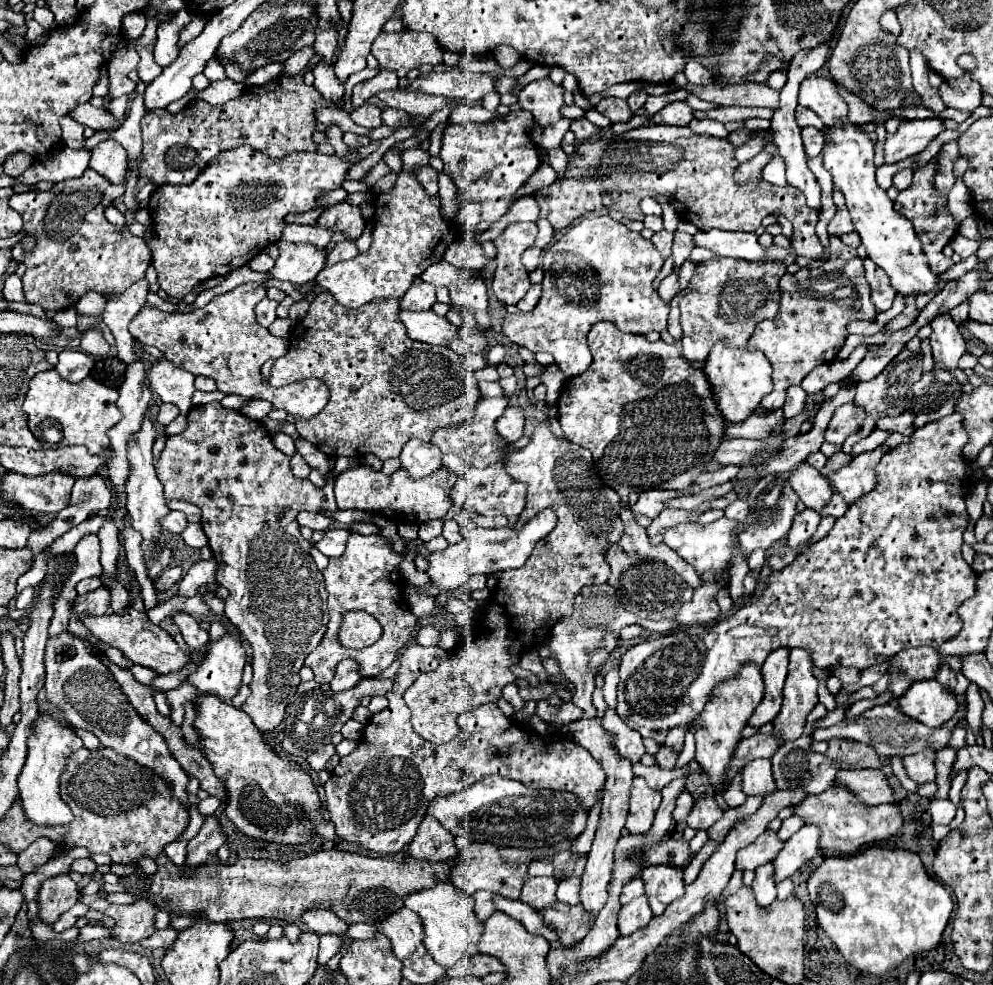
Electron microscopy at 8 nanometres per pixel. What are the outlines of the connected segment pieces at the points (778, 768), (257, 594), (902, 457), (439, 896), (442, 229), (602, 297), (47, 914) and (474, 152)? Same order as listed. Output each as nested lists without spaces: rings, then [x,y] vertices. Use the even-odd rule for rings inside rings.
[[[807,717],[807,725],[803,729],[803,735],[795,741],[787,741],[777,749],[777,753],[771,757],[773,761],[773,775],[779,789],[797,789],[801,787],[807,795],[821,795],[821,791],[835,785],[835,777],[839,773],[839,765],[831,761],[825,753],[815,753],[811,749],[811,731],[813,731],[813,717]]]
[[[217,401],[193,407],[193,411],[187,415],[185,431],[167,439],[155,467],[165,487],[165,499],[189,501],[203,511],[201,527],[209,539],[213,557],[219,563],[217,583],[229,589],[225,615],[251,647],[253,681],[249,685],[251,695],[247,697],[243,711],[253,719],[259,731],[271,731],[281,723],[285,707],[297,691],[301,681],[299,669],[305,661],[305,655],[317,647],[327,631],[329,611],[325,581],[309,555],[311,541],[301,537],[295,517],[299,511],[337,511],[333,497],[335,475],[329,471],[329,475],[325,475],[323,487],[315,487],[309,479],[293,477],[289,457],[273,445],[271,433],[265,429],[265,425],[245,417],[239,411],[225,409]]]
[[[951,413],[939,421],[927,423],[921,429],[915,429],[911,435],[909,443],[901,443],[899,447],[895,447],[893,451],[889,451],[889,455],[885,455],[885,459],[881,459],[881,463],[877,465],[877,475],[879,475],[879,483],[873,489],[873,495],[865,495],[865,499],[859,499],[857,503],[853,503],[847,513],[843,517],[837,519],[837,523],[833,525],[833,529],[829,531],[827,537],[823,537],[821,541],[813,543],[813,547],[809,547],[809,551],[805,555],[799,555],[791,565],[787,565],[783,571],[777,571],[769,577],[769,587],[765,589],[765,593],[761,595],[761,599],[751,597],[751,601],[743,603],[739,607],[739,611],[733,611],[727,619],[721,619],[709,627],[701,627],[701,625],[693,625],[687,629],[679,629],[673,631],[661,639],[655,641],[643,641],[635,647],[631,647],[623,659],[621,659],[621,667],[619,667],[619,675],[621,681],[617,685],[617,713],[619,717],[635,731],[641,733],[641,737],[651,737],[657,743],[663,743],[667,733],[677,727],[677,725],[687,725],[691,721],[697,719],[697,715],[703,711],[705,703],[711,699],[713,689],[717,685],[721,685],[723,681],[729,681],[731,677],[735,677],[743,665],[753,663],[757,667],[763,665],[763,661],[767,659],[767,655],[779,647],[801,647],[801,649],[809,649],[813,655],[813,665],[819,669],[831,669],[835,665],[847,665],[847,667],[857,667],[857,669],[867,669],[871,665],[883,663],[887,657],[893,657],[895,653],[909,649],[909,647],[919,647],[919,645],[929,645],[929,647],[941,647],[941,643],[945,643],[947,639],[951,639],[953,635],[957,635],[957,631],[961,631],[961,619],[957,615],[957,609],[963,601],[971,599],[975,595],[975,571],[965,563],[963,555],[961,555],[961,545],[963,545],[963,531],[969,525],[969,513],[965,507],[965,497],[969,493],[971,487],[971,467],[969,461],[963,455],[963,447],[967,445],[967,435],[963,429],[963,419],[959,413]]]
[[[449,881],[437,883],[431,889],[425,889],[421,893],[413,893],[405,897],[405,907],[415,911],[423,919],[425,927],[425,945],[441,967],[449,969],[455,963],[473,957],[479,953],[479,939],[483,935],[483,925],[473,913],[473,899],[467,895],[461,895]]]
[[[417,147],[403,151],[401,158],[403,167],[393,191],[375,197],[375,229],[369,251],[359,253],[351,261],[325,267],[315,279],[345,307],[361,307],[375,299],[403,297],[411,287],[411,281],[419,277],[429,265],[437,263],[449,243],[459,237],[455,222],[451,229],[449,221],[441,217],[439,199],[427,197],[423,185],[417,181],[415,169],[429,164],[428,152]]]
[[[609,215],[583,217],[577,225],[569,227],[565,235],[553,243],[551,249],[545,251],[543,257],[543,295],[537,307],[531,313],[507,315],[503,321],[503,331],[511,343],[527,347],[533,353],[545,351],[551,353],[557,361],[557,367],[565,373],[565,377],[577,377],[585,373],[591,365],[591,357],[587,351],[585,337],[589,329],[599,321],[611,321],[619,325],[623,333],[647,335],[649,331],[665,331],[669,303],[665,303],[659,293],[653,289],[653,281],[657,279],[663,267],[663,257],[659,249],[641,237],[641,233],[629,231],[623,223],[613,221]]]
[[[61,873],[43,881],[39,891],[39,917],[47,923],[55,923],[59,915],[69,911],[79,899],[77,883],[69,873]]]
[[[511,111],[499,117],[495,123],[471,123],[471,125],[447,125],[443,131],[441,159],[445,163],[445,173],[457,187],[457,193],[465,195],[471,203],[481,207],[481,221],[495,225],[511,207],[515,193],[541,165],[539,149],[533,141],[527,145],[511,147],[511,123],[509,121],[529,121],[527,111]]]

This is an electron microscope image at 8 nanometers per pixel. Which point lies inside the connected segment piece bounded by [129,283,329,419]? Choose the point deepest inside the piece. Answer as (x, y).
(223, 340)

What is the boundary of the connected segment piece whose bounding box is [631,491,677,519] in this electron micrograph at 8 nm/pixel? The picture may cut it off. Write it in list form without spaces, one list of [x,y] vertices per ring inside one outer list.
[[[645,491],[645,493],[641,493],[639,501],[631,507],[633,519],[639,517],[639,515],[645,515],[649,519],[657,517],[663,511],[661,503],[665,499],[669,499],[669,495],[677,495],[677,491]]]

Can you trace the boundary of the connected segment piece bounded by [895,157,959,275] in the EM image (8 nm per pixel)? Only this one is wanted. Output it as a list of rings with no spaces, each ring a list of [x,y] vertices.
[[[933,157],[925,165],[915,165],[913,183],[907,189],[899,191],[899,195],[895,199],[895,211],[905,215],[913,223],[915,233],[923,243],[923,253],[929,259],[931,271],[935,271],[935,275],[941,275],[943,271],[951,269],[951,265],[953,265],[953,261],[943,255],[943,247],[955,237],[955,233],[959,231],[959,223],[955,223],[955,217],[951,215],[951,211],[947,207],[947,199],[933,185],[935,175],[937,175],[937,157]]]

